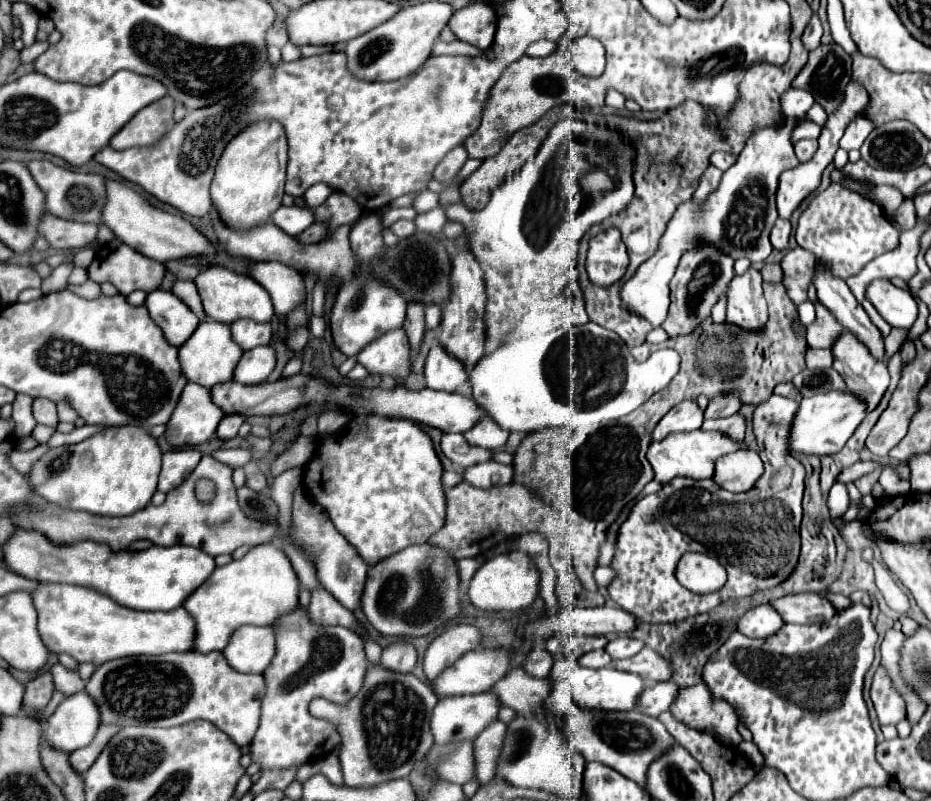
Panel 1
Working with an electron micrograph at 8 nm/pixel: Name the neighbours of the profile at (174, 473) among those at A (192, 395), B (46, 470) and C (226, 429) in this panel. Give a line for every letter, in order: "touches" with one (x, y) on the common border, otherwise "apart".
A: touches (185, 447)
B: touches (159, 471)
C: apart

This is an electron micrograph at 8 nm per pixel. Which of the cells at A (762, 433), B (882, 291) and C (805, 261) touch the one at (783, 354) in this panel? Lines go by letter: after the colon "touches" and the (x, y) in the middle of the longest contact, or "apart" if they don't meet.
A: touches (764, 400)
B: apart
C: touches (787, 294)

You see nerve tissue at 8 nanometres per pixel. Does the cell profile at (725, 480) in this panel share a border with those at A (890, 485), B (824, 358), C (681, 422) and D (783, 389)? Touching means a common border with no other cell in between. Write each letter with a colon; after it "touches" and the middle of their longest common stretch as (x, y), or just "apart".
A: apart
B: apart
C: apart
D: apart

